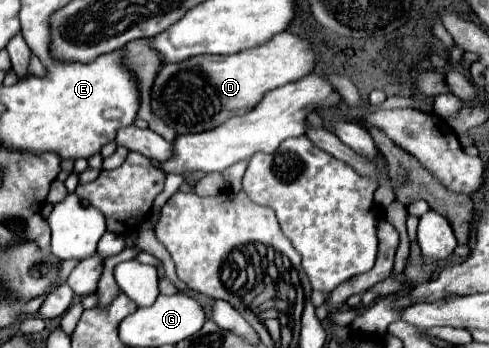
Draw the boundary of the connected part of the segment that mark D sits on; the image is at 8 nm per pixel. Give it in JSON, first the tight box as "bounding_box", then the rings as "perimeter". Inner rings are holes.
{"bounding_box":[151,32,315,134],"perimeter":[[[279,32],[269,42],[229,56],[201,56],[163,66],[151,88],[151,110],[177,134],[205,132],[237,112],[251,110],[265,92],[307,76],[315,66],[311,44],[291,32]]]}

